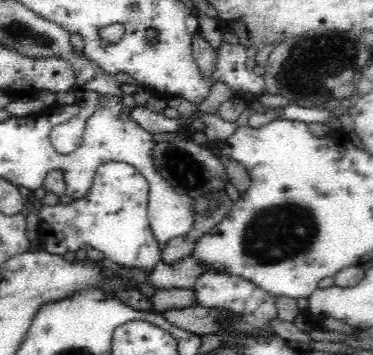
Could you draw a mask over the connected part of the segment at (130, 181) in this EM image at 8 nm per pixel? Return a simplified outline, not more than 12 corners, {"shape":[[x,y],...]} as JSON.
{"shape":[[97,168],[70,204],[42,206],[40,248],[83,248],[137,270],[162,260],[149,183]]}

